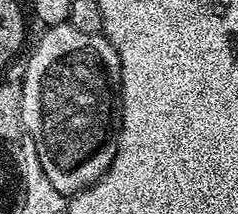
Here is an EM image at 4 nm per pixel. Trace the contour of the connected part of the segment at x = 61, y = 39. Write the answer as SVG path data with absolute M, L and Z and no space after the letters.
M68 22L48 27L42 33L39 44L27 59L27 67L22 68L21 117L25 131L36 145L37 162L45 169L45 177L53 181L53 189L70 197L93 186L107 172L117 153L119 126L123 120L121 61L117 49L113 49L104 34L81 33L81 29L73 29Z

